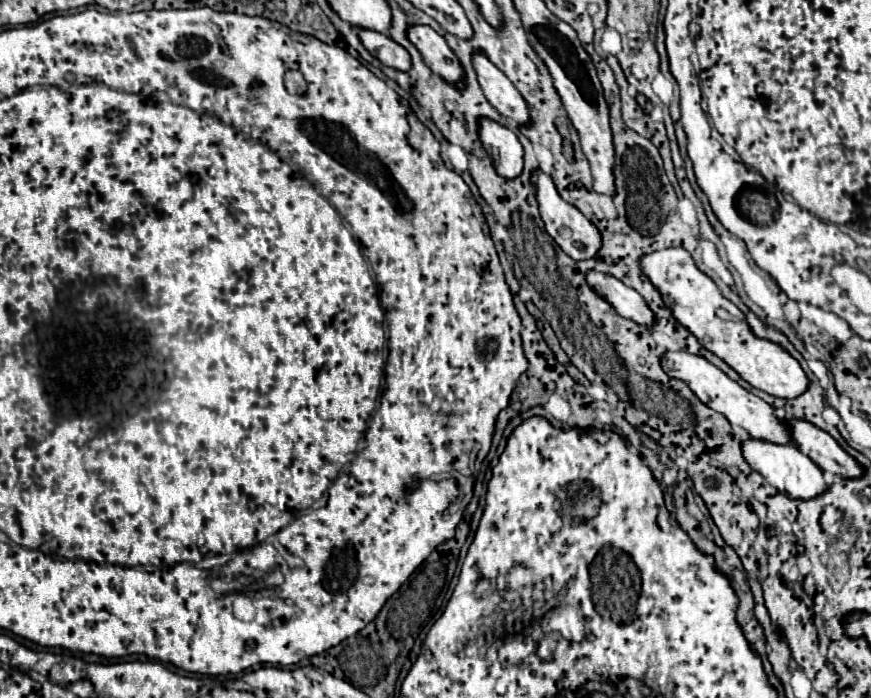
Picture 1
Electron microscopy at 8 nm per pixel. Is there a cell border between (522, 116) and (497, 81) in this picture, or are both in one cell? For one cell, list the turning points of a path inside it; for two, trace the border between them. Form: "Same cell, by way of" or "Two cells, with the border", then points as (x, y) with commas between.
Same cell, by way of (520, 110), (508, 91)

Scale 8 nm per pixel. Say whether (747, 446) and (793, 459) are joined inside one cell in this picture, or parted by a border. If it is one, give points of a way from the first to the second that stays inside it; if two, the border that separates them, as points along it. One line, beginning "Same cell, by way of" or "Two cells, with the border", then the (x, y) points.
Same cell, by way of (770, 450)

